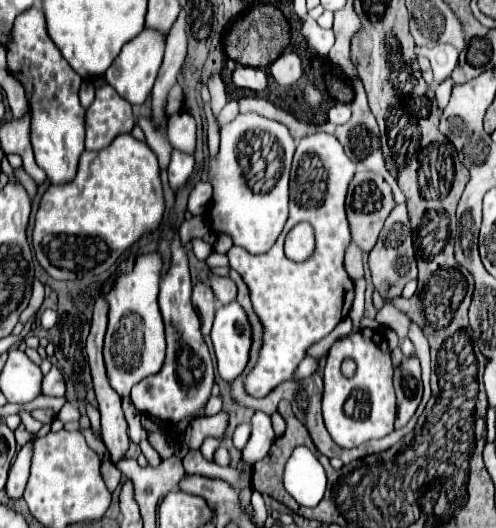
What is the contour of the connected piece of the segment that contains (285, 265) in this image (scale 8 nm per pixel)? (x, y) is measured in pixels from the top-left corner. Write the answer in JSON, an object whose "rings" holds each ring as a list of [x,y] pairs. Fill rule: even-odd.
{"rings":[[[319,132],[319,134],[311,134],[307,138],[301,138],[297,144],[297,150],[293,156],[293,168],[291,168],[289,220],[285,224],[279,240],[275,242],[275,246],[269,252],[259,254],[259,256],[249,254],[245,248],[239,248],[239,246],[233,246],[227,252],[231,268],[241,274],[241,278],[245,280],[245,284],[249,288],[253,310],[263,326],[263,346],[259,350],[259,358],[243,382],[245,392],[255,398],[267,396],[275,386],[279,386],[285,380],[293,380],[293,372],[295,372],[297,364],[305,358],[305,350],[311,344],[325,338],[351,310],[353,282],[343,268],[343,254],[345,254],[347,244],[351,242],[349,222],[345,216],[345,194],[347,194],[347,186],[349,186],[353,174],[355,174],[355,164],[345,156],[343,146],[339,144],[339,140],[333,134]],[[299,222],[309,222],[313,226],[315,252],[303,262],[293,262],[283,254],[283,240],[285,240],[285,234]]]}

